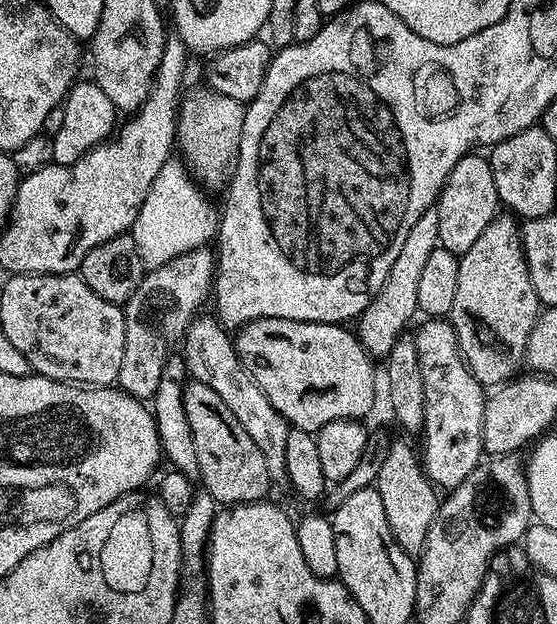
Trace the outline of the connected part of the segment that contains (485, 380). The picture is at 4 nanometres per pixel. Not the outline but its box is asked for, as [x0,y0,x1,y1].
[449,214,540,386]

